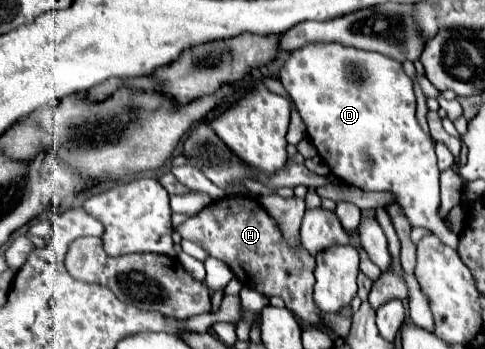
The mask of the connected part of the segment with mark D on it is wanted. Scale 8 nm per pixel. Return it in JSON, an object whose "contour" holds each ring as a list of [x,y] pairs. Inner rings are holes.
{"contour":[[[307,44],[305,48],[291,52],[291,58],[281,68],[281,84],[297,104],[307,126],[307,136],[315,144],[321,158],[329,164],[331,174],[361,190],[387,190],[397,194],[397,202],[413,226],[425,226],[433,230],[441,242],[457,250],[459,236],[449,232],[443,220],[437,216],[439,168],[435,142],[417,124],[413,84],[397,60],[341,44]]]}

